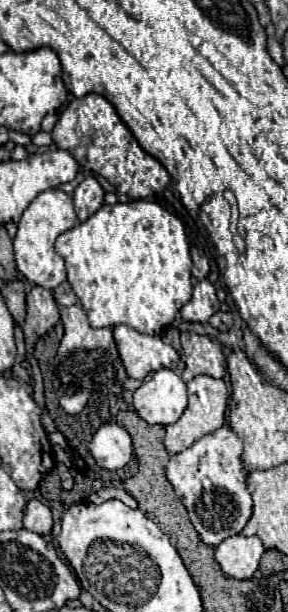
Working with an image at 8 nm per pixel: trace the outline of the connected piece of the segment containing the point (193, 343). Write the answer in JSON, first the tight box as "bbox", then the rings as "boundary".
{"bbox":[180,330,226,382],"boundary":[[[184,330],[180,334],[180,340],[182,340],[184,364],[186,364],[182,372],[184,382],[190,382],[194,376],[200,376],[200,374],[206,374],[212,378],[222,378],[226,374],[222,348],[210,336]]]}

